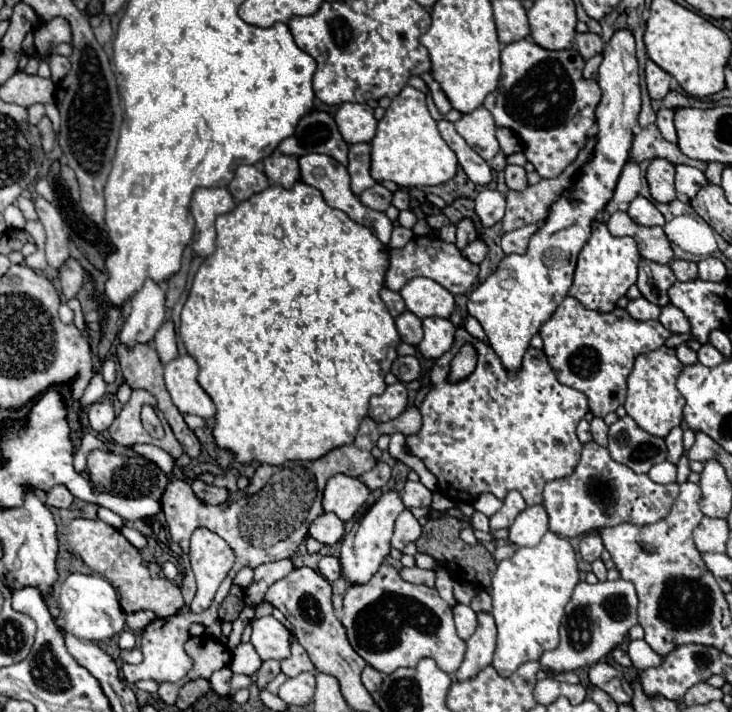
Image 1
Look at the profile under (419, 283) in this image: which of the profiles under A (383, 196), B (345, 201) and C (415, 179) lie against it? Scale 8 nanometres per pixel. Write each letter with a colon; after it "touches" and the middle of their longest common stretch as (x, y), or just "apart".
A: apart
B: apart
C: apart

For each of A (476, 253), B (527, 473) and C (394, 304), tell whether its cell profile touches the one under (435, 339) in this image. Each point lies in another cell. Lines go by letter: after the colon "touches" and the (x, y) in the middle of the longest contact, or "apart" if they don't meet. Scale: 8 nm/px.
A: apart
B: touches (452, 343)
C: apart

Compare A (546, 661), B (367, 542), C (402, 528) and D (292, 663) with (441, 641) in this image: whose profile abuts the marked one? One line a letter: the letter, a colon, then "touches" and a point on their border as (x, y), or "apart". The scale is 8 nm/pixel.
A: apart
B: touches (370, 578)
C: apart
D: apart

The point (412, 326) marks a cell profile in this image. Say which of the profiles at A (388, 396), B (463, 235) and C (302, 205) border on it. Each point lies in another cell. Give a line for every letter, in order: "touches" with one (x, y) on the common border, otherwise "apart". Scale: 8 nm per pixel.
A: apart
B: apart
C: touches (397, 330)

